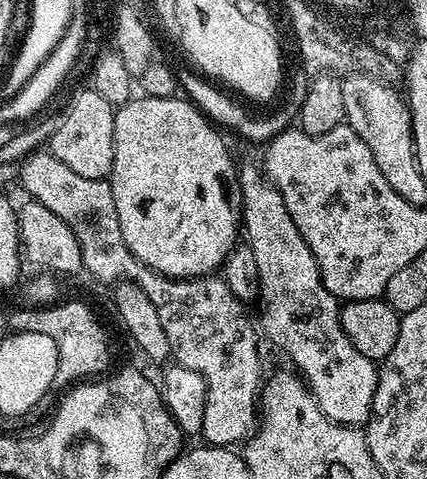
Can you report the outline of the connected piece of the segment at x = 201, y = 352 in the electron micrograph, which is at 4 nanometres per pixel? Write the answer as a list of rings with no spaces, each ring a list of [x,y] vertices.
[[[36,152],[28,154],[23,159],[19,170],[19,182],[23,185],[23,190],[28,199],[35,199],[45,207],[49,208],[51,212],[55,212],[73,230],[73,234],[77,238],[77,242],[81,246],[81,256],[83,257],[83,270],[86,273],[91,273],[93,277],[99,282],[111,282],[110,284],[118,284],[124,280],[128,282],[135,282],[145,292],[145,296],[149,296],[149,300],[153,304],[153,308],[157,308],[157,316],[161,316],[161,328],[165,328],[165,336],[171,345],[171,352],[174,361],[180,366],[193,368],[195,372],[200,374],[207,385],[207,399],[205,400],[205,412],[203,413],[203,428],[201,431],[201,438],[204,443],[213,446],[225,446],[228,448],[234,447],[234,442],[238,444],[246,443],[247,439],[251,437],[253,431],[257,426],[257,403],[261,398],[261,377],[259,378],[259,358],[255,355],[255,346],[251,342],[243,342],[243,310],[245,310],[244,303],[231,295],[231,289],[227,287],[227,283],[219,276],[204,276],[202,278],[166,278],[164,274],[159,274],[155,270],[149,269],[146,264],[139,262],[133,256],[133,252],[129,252],[129,248],[125,244],[125,240],[121,236],[121,224],[117,220],[117,208],[113,200],[113,192],[111,191],[110,181],[102,178],[86,178],[85,176],[77,176],[77,172],[73,172],[73,168],[65,168],[65,164],[61,164],[61,160],[54,158],[49,152]]]

